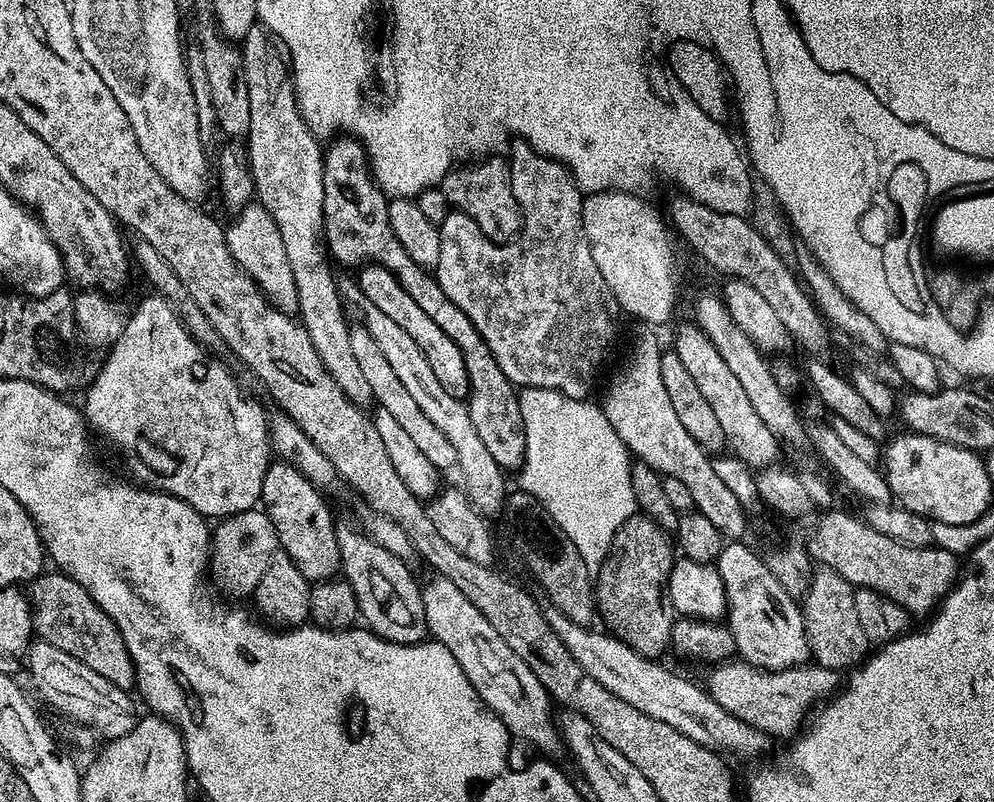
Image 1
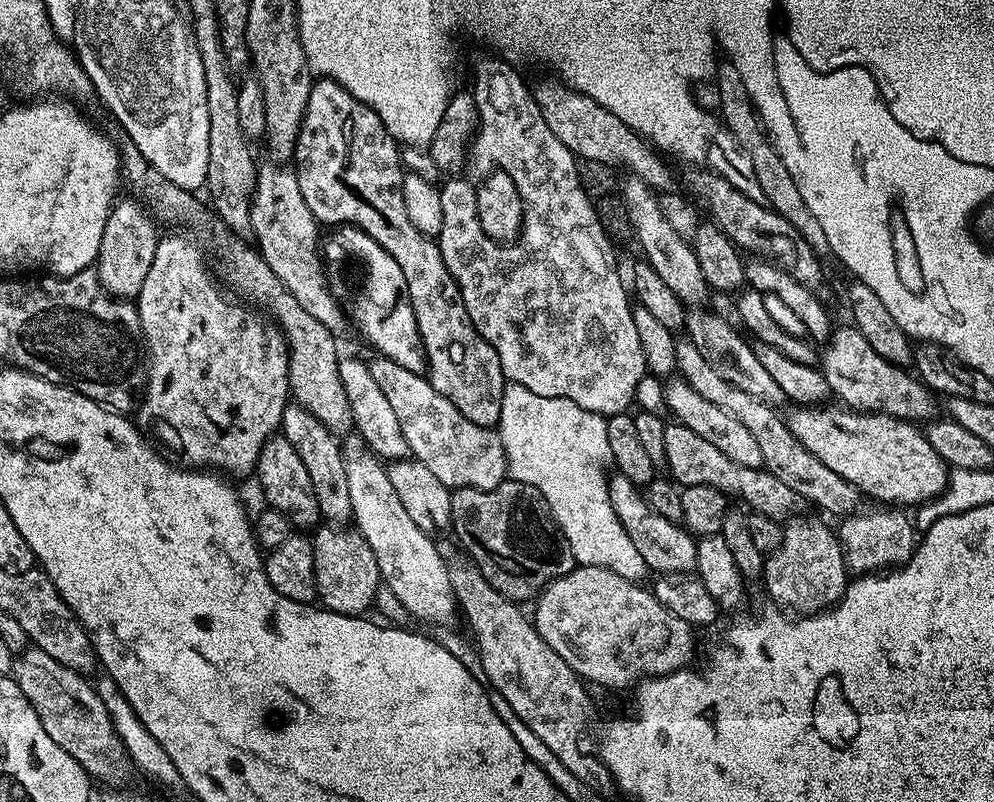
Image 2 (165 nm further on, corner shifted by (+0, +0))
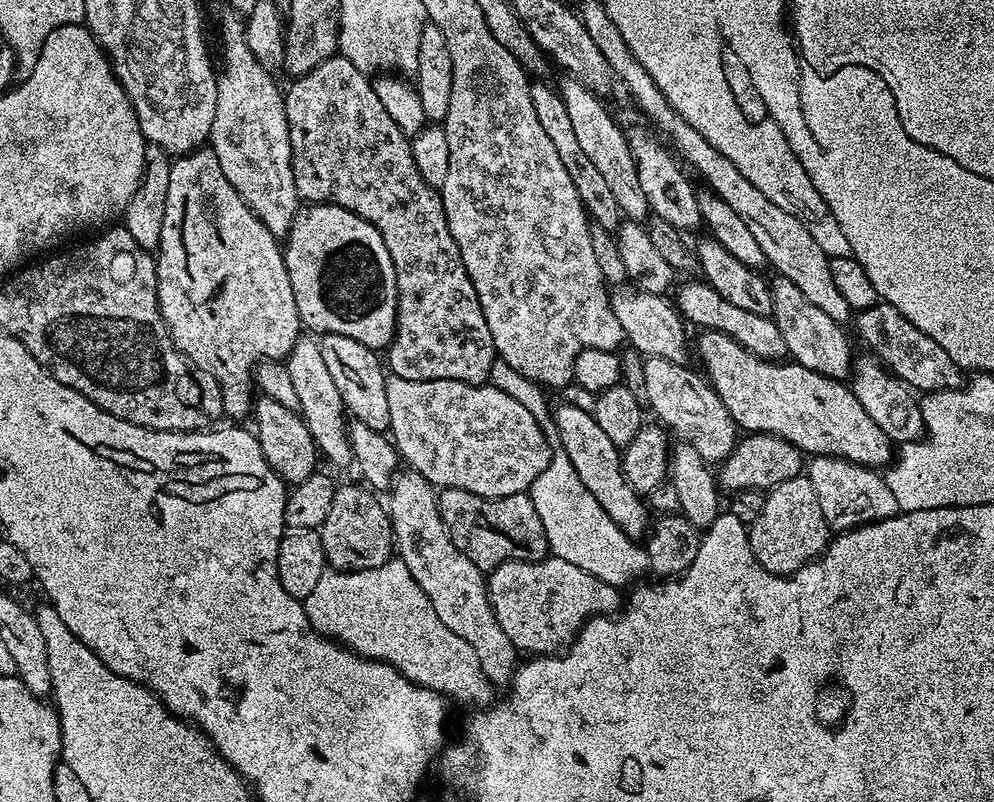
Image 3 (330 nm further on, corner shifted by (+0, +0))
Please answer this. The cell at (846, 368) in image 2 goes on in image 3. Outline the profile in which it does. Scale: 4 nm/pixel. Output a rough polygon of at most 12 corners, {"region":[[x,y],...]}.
{"region":[[779,274],[771,320],[788,356],[831,380],[854,363],[830,314]]}

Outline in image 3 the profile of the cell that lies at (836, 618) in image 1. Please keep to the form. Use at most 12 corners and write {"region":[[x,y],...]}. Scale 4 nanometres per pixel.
{"region":[[807,475],[764,496],[748,528],[757,562],[792,576],[830,529]]}

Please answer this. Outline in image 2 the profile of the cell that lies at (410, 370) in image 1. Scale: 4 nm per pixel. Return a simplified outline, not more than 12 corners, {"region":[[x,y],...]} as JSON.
{"region":[[261,163],[251,233],[266,266],[326,330],[328,290],[321,229],[295,171]]}

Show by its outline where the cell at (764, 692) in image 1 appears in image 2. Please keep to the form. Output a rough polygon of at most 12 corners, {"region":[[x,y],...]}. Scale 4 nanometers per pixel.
{"region":[[579,565],[535,597],[536,632],[589,685],[689,667],[693,625]]}

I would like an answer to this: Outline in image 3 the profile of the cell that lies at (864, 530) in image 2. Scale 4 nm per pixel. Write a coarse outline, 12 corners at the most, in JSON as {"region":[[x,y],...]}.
{"region":[[814,456],[806,475],[833,533],[900,512],[875,468]]}

